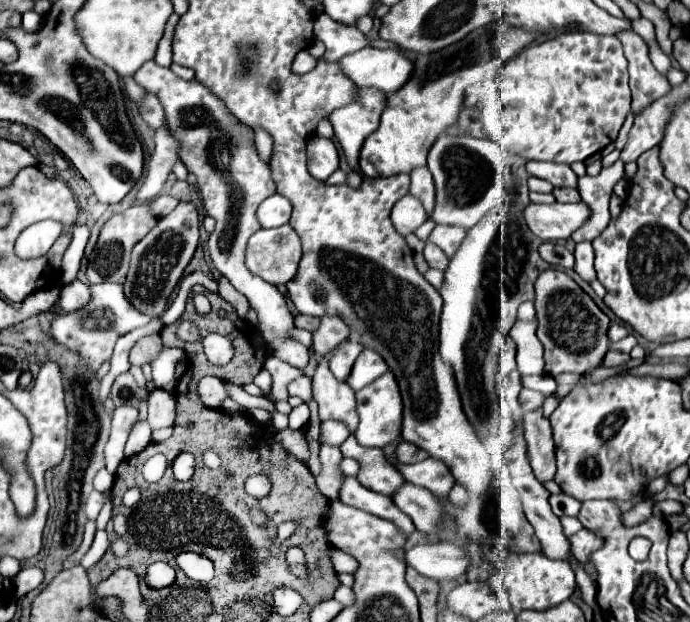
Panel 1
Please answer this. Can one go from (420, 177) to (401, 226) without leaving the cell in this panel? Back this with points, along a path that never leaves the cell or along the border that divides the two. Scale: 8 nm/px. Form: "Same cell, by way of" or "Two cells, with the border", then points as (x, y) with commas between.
Two cells, with the border (410, 193), (413, 196), (419, 198), (419, 200), (423, 203), (424, 209), (426, 210), (426, 213), (428, 214), (429, 218)

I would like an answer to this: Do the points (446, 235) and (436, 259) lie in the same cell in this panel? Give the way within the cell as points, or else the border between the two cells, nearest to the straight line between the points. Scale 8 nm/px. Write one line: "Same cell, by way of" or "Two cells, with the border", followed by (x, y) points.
Two cells, with the border (429, 239), (431, 242), (434, 242), (437, 246), (439, 246), (439, 248), (441, 248), (441, 250), (443, 250), (446, 256), (450, 259)

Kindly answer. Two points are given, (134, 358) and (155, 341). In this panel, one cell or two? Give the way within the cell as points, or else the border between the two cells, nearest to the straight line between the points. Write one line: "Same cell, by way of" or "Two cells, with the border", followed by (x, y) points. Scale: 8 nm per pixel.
Same cell, by way of (145, 351)

